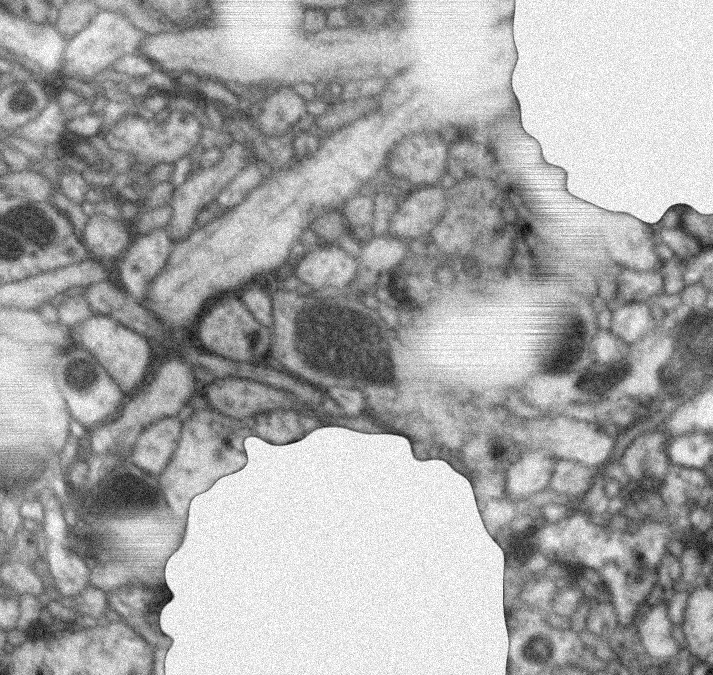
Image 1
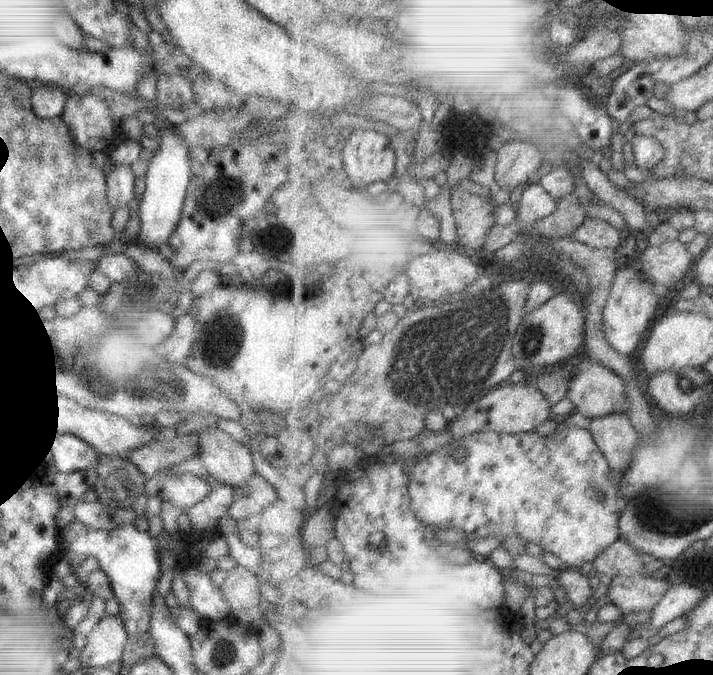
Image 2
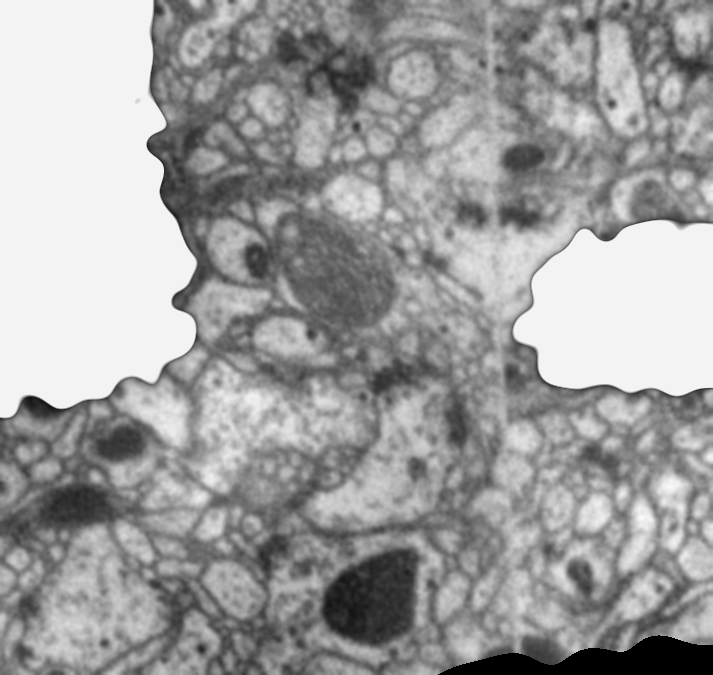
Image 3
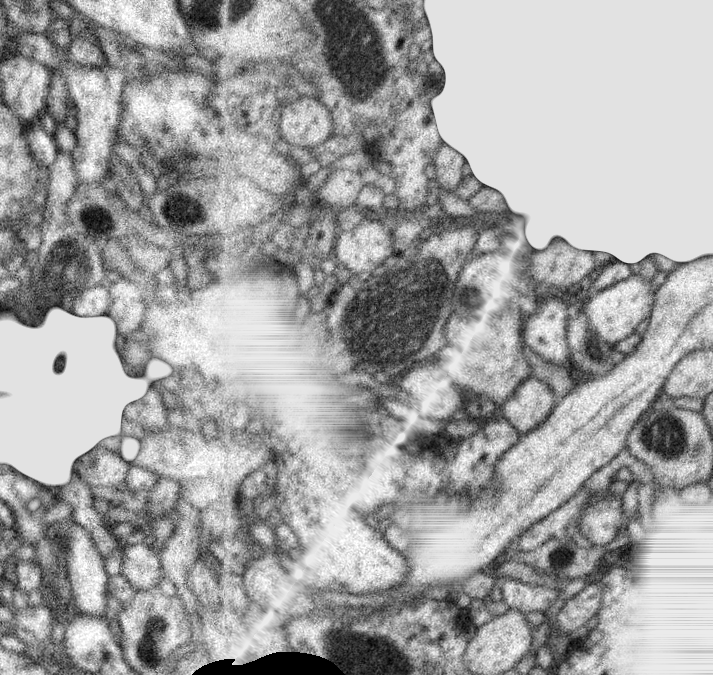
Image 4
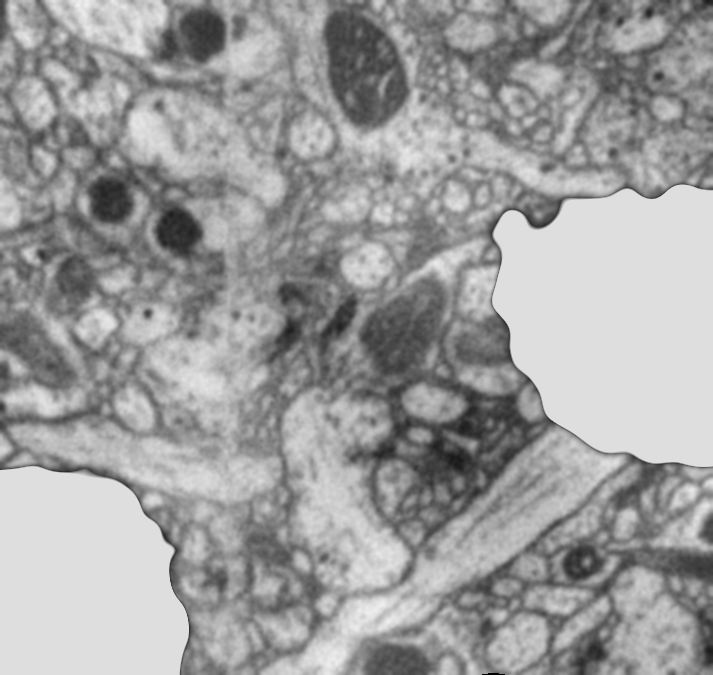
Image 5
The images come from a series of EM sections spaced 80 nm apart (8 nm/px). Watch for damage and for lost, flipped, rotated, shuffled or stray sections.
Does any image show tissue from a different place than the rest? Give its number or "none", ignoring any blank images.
none

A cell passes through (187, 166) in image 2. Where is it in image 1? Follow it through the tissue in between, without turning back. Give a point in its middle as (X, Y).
(631, 243)

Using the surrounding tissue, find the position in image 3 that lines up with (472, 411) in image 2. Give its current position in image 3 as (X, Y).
(321, 336)

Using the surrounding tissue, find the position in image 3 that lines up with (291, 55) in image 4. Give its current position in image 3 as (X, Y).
(420, 4)

